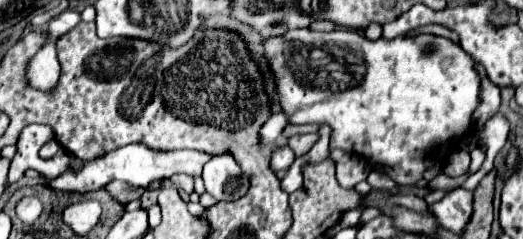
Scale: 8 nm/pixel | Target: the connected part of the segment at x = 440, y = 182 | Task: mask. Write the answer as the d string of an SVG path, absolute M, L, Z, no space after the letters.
M440 174L438 178L434 178L432 182L430 182L430 190L436 190L436 188L442 188L442 190L448 190L448 188L458 188L466 178L470 175L464 174L455 178L448 178L448 176L444 176L444 174Z

